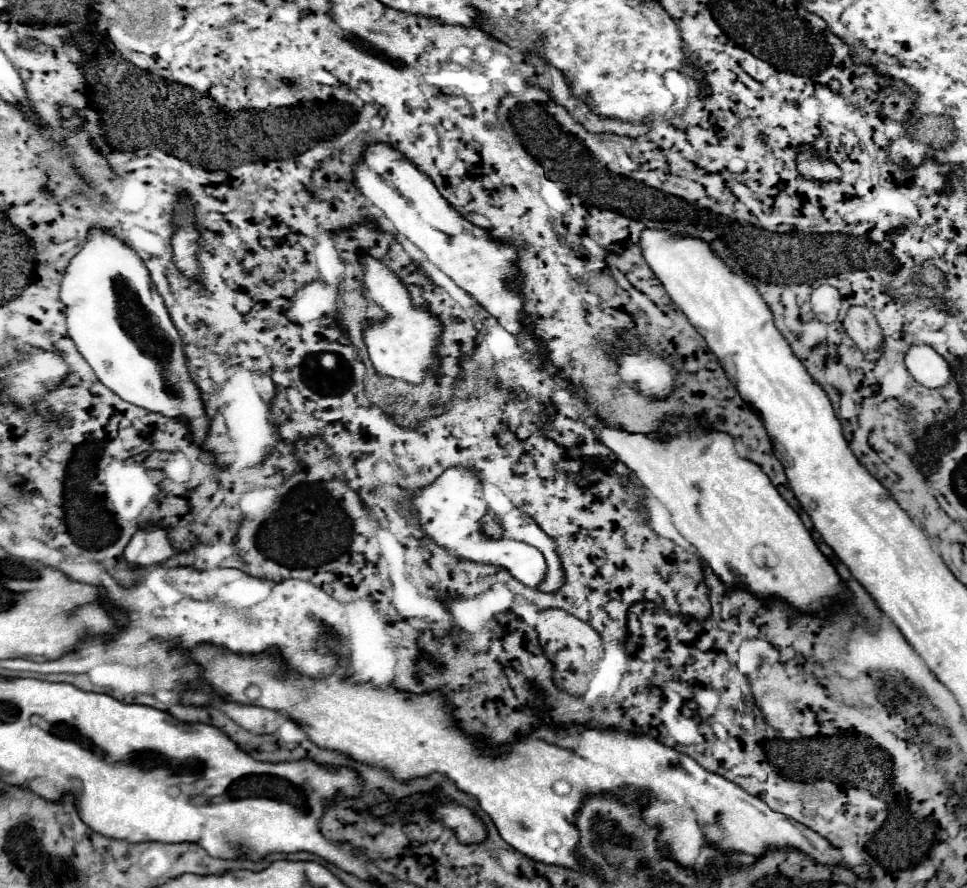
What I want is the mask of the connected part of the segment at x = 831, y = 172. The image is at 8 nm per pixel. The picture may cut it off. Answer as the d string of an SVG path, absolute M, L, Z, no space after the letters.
M800 146L798 172L804 178L814 178L814 180L838 180L842 176L838 166L834 166L828 158L818 158L818 154L810 150L810 146Z

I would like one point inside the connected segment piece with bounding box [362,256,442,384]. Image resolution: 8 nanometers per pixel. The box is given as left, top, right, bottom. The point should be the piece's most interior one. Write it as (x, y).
(404, 346)

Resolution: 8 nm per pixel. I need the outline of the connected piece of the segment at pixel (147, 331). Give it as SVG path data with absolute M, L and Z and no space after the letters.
M92 226L80 252L70 260L66 274L62 276L60 300L66 306L70 338L74 340L80 354L94 368L98 380L104 386L108 386L122 400L134 406L186 422L190 434L196 440L204 440L208 436L210 418L202 404L200 390L196 382L190 378L186 354L182 350L182 340L170 320L162 296L150 280L148 268L124 240L114 236L112 230Z

